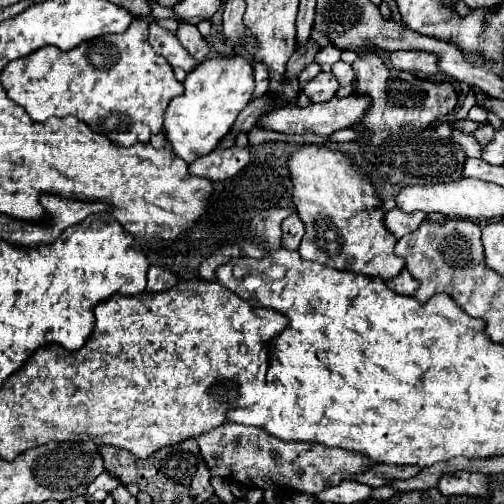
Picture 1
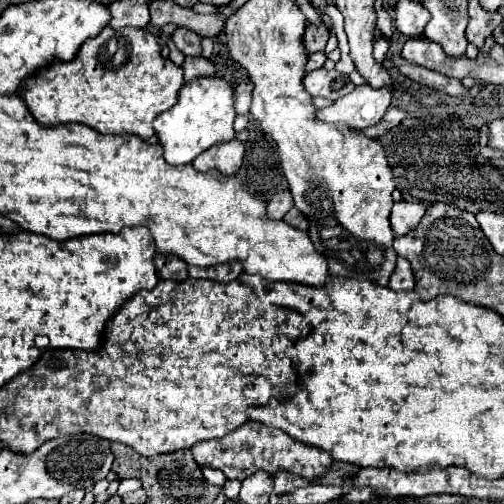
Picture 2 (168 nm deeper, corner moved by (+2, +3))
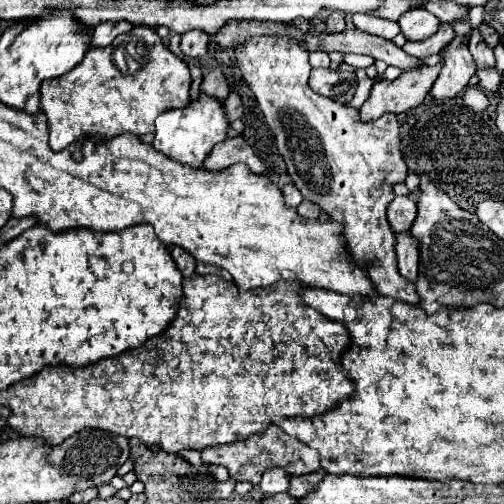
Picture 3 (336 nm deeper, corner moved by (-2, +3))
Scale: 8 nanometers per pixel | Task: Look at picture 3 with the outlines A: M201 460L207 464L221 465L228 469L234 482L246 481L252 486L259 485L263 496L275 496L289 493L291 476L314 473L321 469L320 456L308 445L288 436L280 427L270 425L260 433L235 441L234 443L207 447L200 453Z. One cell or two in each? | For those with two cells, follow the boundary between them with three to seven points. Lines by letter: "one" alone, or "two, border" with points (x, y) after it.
A: two, border (291, 475), (283, 468), (272, 466), (261, 475), (259, 484)

